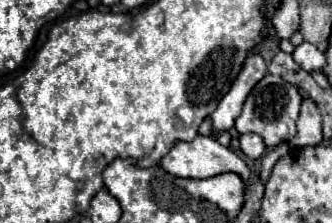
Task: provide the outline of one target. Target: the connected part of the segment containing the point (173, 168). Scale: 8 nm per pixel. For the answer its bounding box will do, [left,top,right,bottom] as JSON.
[161,136,249,180]

